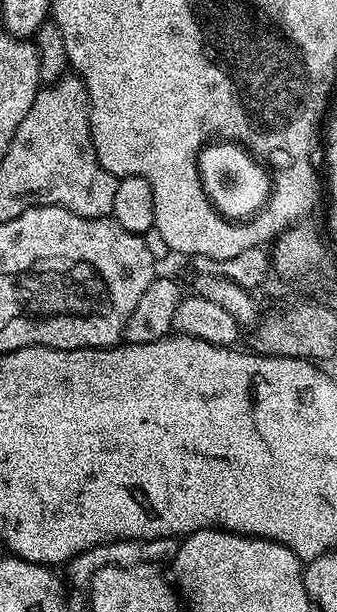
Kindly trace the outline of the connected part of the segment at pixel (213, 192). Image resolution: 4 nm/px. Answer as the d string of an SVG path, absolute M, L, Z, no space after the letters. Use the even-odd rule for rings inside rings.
M217 140L202 147L198 158L201 184L210 202L230 220L245 220L256 214L269 198L272 179L268 169L248 150L228 140Z

